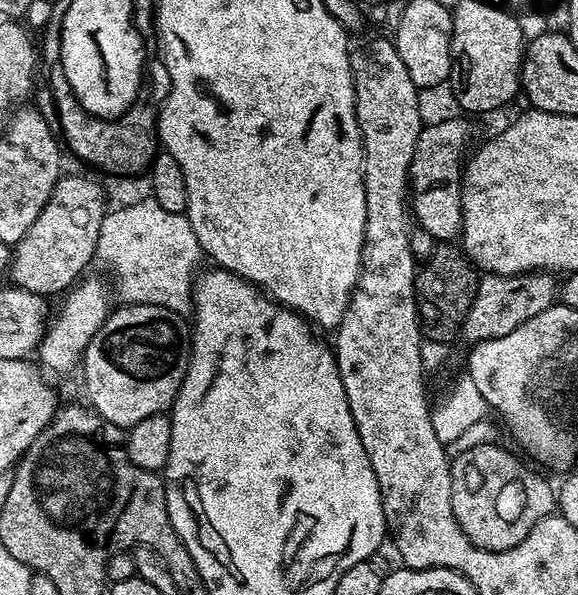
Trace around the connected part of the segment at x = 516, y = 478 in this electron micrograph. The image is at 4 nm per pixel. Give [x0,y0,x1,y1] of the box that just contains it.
[452,442,558,550]

